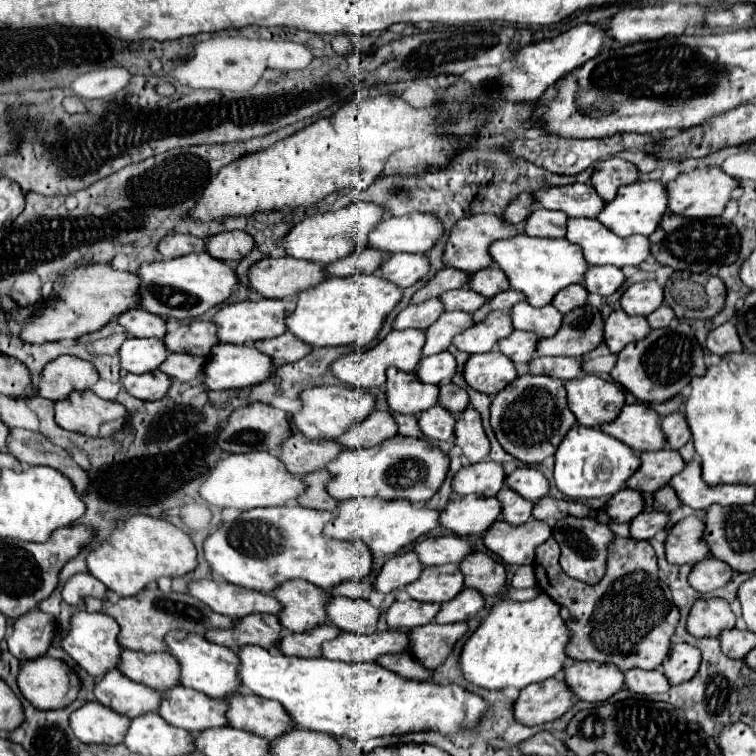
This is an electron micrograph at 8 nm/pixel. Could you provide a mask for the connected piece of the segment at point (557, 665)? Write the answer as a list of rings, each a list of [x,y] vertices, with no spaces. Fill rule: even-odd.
[[[504,594],[462,646],[458,668],[470,684],[488,690],[500,690],[506,686],[522,690],[524,686],[552,678],[562,670],[566,642],[568,630],[560,618],[560,606],[552,602],[552,598],[540,594],[530,602],[516,602]]]

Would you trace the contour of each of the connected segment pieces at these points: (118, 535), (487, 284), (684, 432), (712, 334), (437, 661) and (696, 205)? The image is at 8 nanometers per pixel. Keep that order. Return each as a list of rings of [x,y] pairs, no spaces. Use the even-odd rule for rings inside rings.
[[[144,514],[122,520],[112,534],[92,546],[86,558],[88,572],[118,596],[134,596],[138,590],[154,584],[160,576],[184,576],[196,568],[196,548],[178,526]]]
[[[490,266],[490,268],[484,268],[484,270],[478,270],[478,272],[470,274],[468,282],[466,282],[466,288],[476,290],[484,298],[492,298],[494,294],[504,292],[510,286],[508,286],[508,280],[506,280],[504,272],[498,266]]]
[[[674,412],[662,418],[662,432],[672,450],[680,450],[690,440],[690,430],[682,412]]]
[[[726,322],[726,324],[710,330],[708,336],[706,336],[706,348],[712,354],[718,354],[718,356],[724,356],[728,352],[740,352],[742,342],[740,342],[740,338],[736,334],[734,324]]]
[[[430,622],[424,626],[416,626],[408,632],[408,638],[410,638],[408,652],[426,670],[434,670],[446,660],[452,646],[466,630],[468,626],[464,622],[456,622],[456,624]]]
[[[700,166],[694,172],[684,172],[676,180],[666,182],[668,192],[668,212],[682,214],[686,218],[710,218],[722,214],[726,202],[730,200],[730,192],[738,186],[734,178],[724,174],[716,166]]]

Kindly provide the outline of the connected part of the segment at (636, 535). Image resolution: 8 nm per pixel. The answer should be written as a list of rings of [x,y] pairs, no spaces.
[[[642,512],[630,522],[630,536],[634,540],[650,540],[658,530],[664,530],[668,522],[666,512]]]

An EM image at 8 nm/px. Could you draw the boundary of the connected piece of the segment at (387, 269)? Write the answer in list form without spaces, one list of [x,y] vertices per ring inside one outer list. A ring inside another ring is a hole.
[[[392,254],[380,264],[376,276],[396,282],[400,288],[408,288],[428,274],[428,266],[430,264],[424,254]]]

